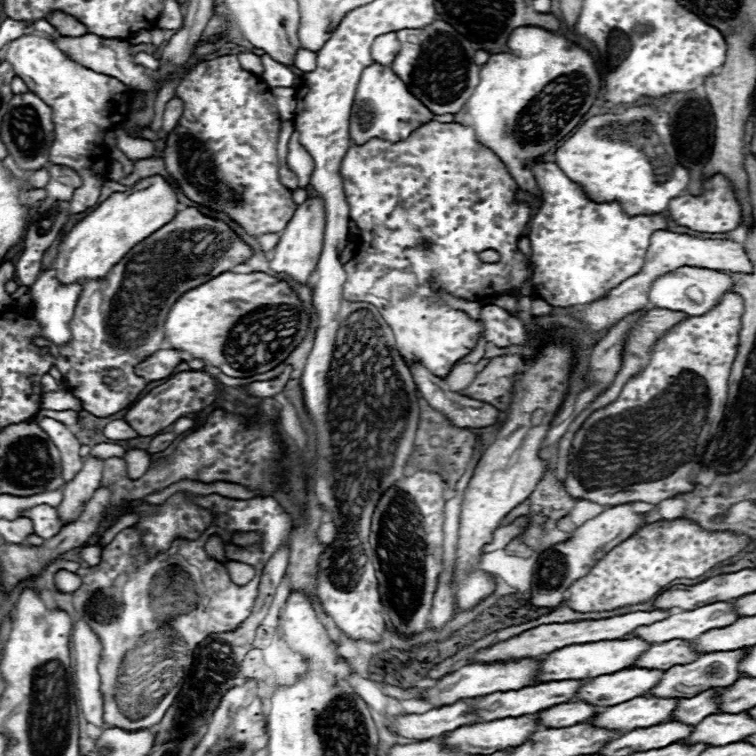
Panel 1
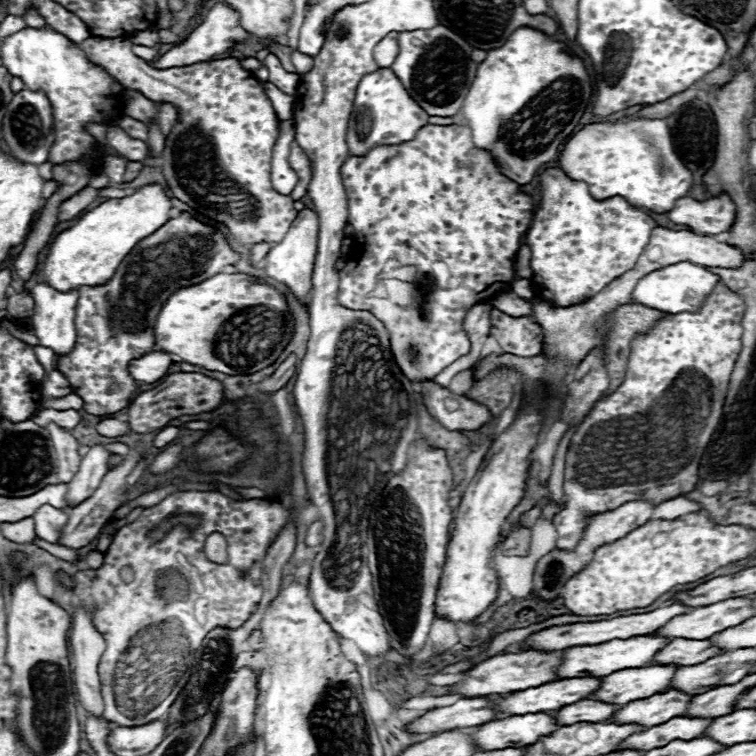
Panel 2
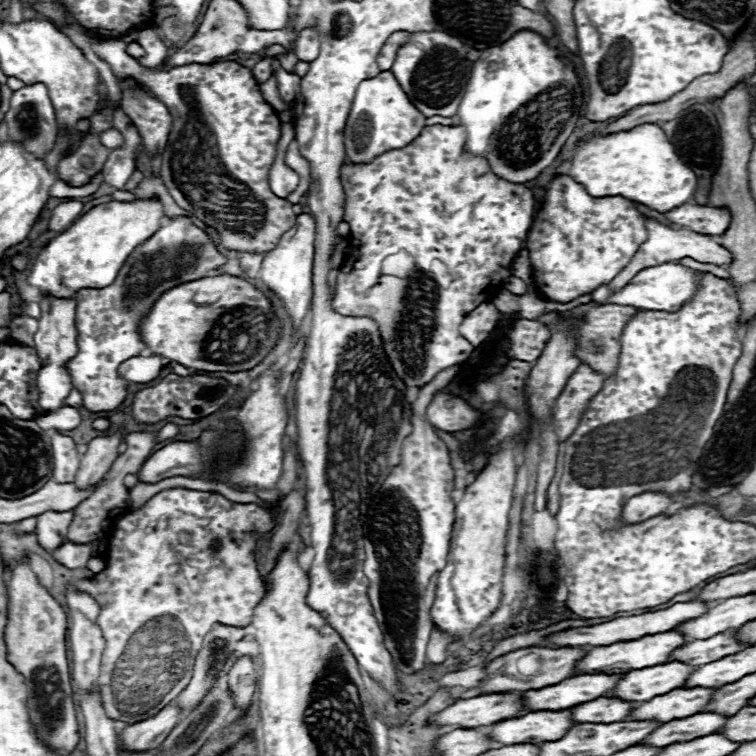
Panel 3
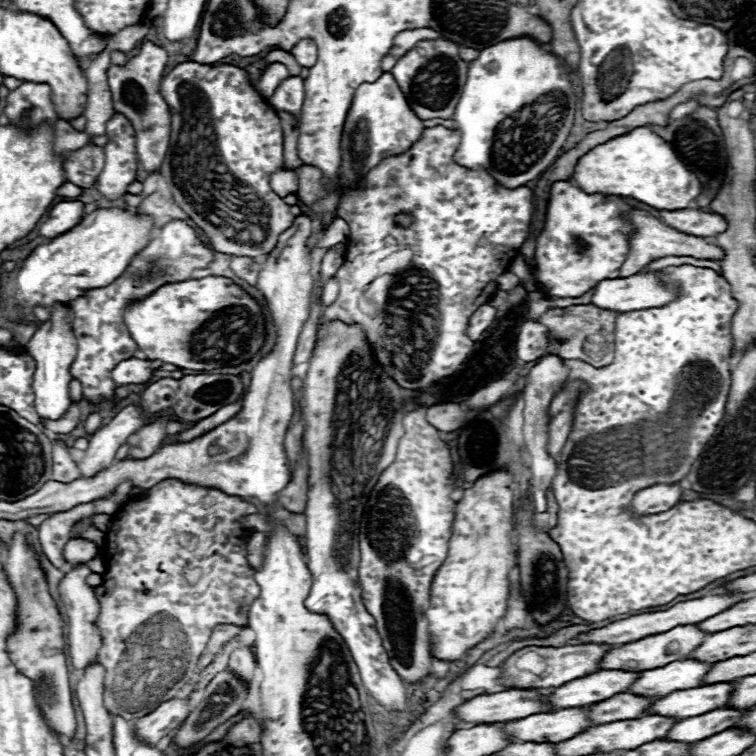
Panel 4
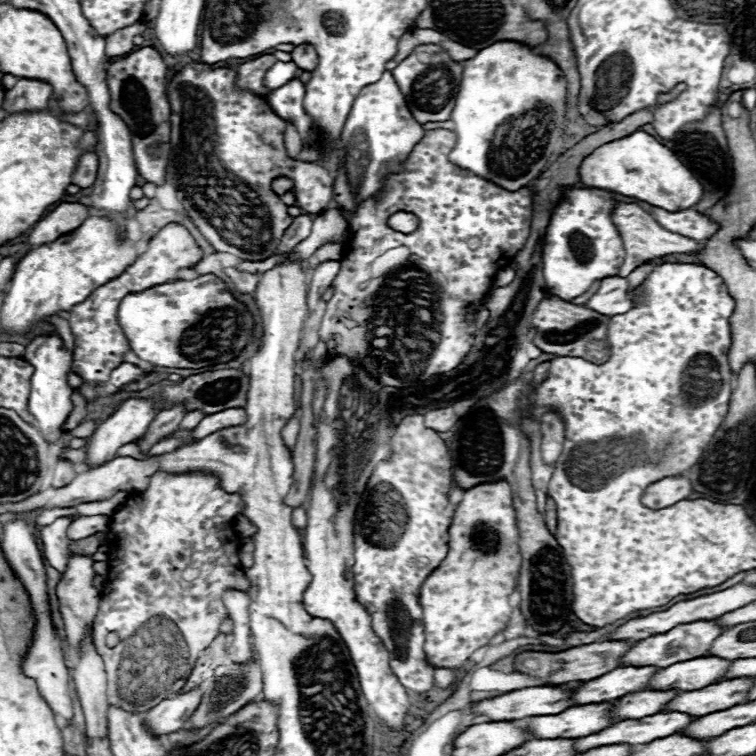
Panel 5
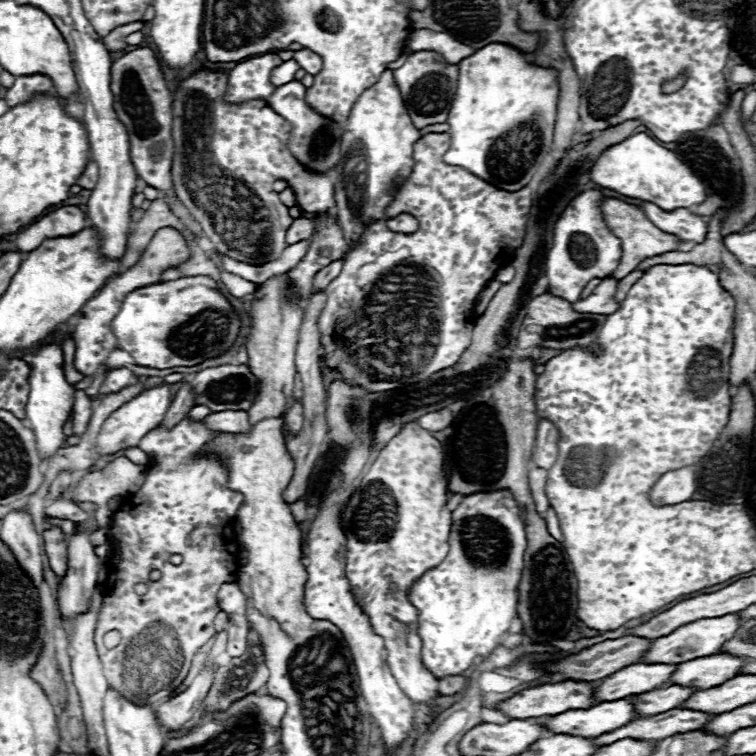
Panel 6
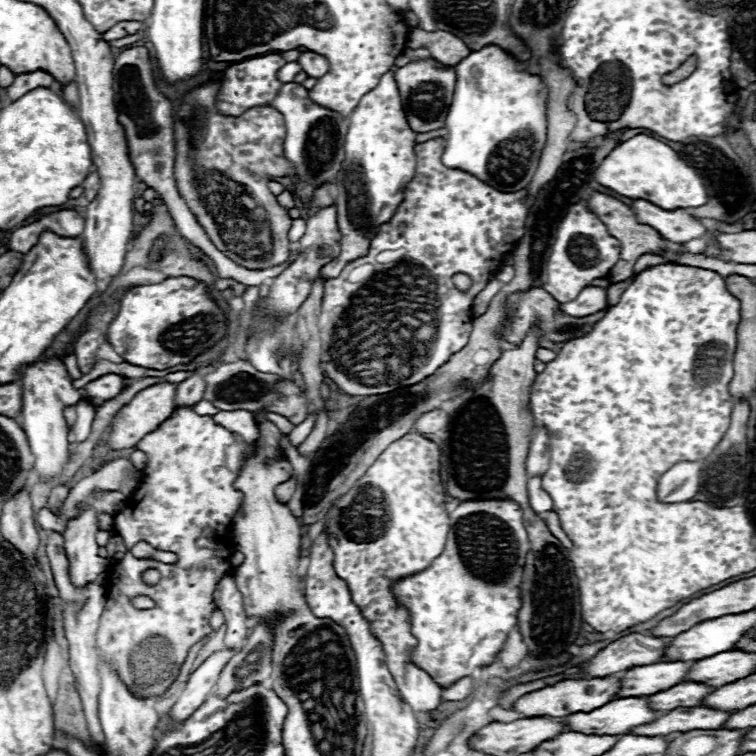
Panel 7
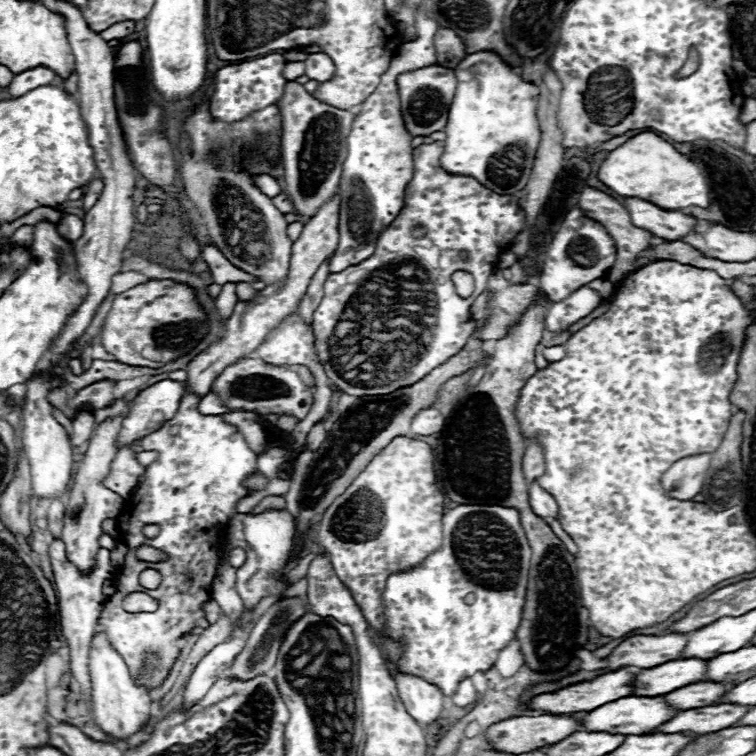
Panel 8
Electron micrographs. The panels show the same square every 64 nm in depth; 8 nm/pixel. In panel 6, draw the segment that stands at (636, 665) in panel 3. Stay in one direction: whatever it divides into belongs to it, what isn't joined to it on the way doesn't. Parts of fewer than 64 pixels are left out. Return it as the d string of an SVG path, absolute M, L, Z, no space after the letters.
M726 614L720 618L704 618L692 624L686 624L682 628L676 628L672 634L668 636L660 636L656 640L652 640L648 652L642 654L644 664L680 664L682 660L694 660L694 656L710 656L714 652L720 650L720 646L734 636L734 632L738 630L738 626L742 624L742 620L738 620L734 614Z

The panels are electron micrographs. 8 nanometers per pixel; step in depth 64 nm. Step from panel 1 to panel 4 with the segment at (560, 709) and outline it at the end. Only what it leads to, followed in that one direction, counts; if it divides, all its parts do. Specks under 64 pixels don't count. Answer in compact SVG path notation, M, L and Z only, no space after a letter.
M618 694L606 700L600 700L598 704L590 704L588 718L594 724L608 724L616 720L634 720L640 718L646 708L654 702L654 698L642 698L634 694Z

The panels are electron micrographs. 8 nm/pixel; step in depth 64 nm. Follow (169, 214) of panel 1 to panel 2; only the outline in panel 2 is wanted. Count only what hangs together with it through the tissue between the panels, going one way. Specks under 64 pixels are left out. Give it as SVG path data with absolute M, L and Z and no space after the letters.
M146 184L132 196L110 198L94 210L86 212L72 228L58 234L50 246L50 254L40 270L42 278L60 292L80 286L106 284L130 250L146 236L154 234L170 220L172 200L160 184Z

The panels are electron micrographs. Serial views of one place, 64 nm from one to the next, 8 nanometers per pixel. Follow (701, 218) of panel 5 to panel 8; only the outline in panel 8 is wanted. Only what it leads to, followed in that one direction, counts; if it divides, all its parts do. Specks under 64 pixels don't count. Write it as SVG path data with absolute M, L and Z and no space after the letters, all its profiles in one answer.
M626 198L624 206L628 208L634 226L650 230L654 236L670 242L682 240L686 234L694 232L696 228L696 218L684 214L682 210L678 212L662 210L656 204L638 198Z

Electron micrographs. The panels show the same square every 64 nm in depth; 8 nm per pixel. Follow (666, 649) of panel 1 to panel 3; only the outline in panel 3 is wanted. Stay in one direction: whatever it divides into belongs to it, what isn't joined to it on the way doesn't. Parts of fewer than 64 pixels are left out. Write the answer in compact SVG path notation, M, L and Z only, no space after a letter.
M730 630L730 632L722 632L722 634L706 638L706 640L692 640L688 644L676 648L670 654L670 660L682 660L684 664L702 666L702 664L708 664L710 660L718 660L722 656L744 650L746 646L738 644L732 636L734 636L734 632Z

